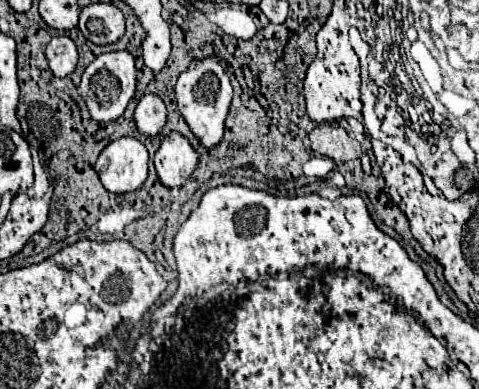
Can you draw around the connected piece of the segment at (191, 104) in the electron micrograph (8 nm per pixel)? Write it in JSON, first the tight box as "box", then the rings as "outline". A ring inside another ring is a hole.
{"box":[174,57,232,149],"outline":[[[212,57],[202,59],[194,65],[194,69],[186,69],[178,77],[178,83],[174,89],[176,89],[178,109],[184,117],[184,121],[188,123],[190,131],[200,141],[200,145],[206,149],[220,145],[222,137],[224,137],[224,119],[228,115],[228,107],[232,101],[232,85],[230,85],[230,79],[224,73],[222,65]]]}

